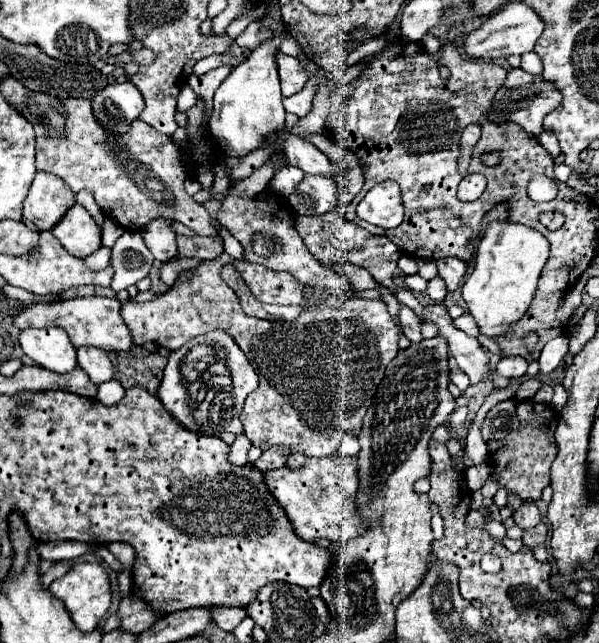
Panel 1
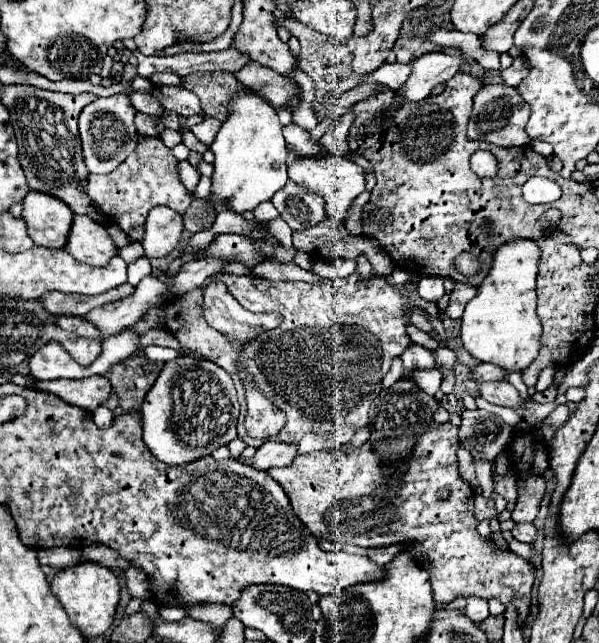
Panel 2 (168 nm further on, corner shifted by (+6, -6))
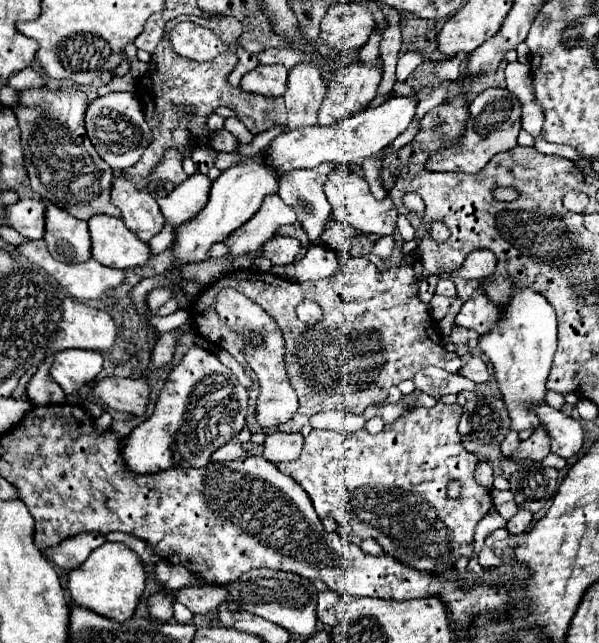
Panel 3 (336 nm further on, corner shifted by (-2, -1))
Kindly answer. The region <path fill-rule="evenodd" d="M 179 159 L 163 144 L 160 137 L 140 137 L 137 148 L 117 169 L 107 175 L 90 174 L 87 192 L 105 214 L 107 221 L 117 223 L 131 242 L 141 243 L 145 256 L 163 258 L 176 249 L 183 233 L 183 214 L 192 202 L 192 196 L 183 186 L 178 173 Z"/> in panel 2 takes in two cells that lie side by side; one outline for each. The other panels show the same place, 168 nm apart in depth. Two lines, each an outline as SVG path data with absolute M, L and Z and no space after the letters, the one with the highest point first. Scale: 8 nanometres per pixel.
M140 137L137 148L117 169L107 175L90 174L87 192L105 214L107 221L117 223L131 242L141 243L149 211L158 205L184 214L192 196L183 186L178 173L179 159L163 144L160 137Z
M158 205L149 211L141 246L148 258L163 258L176 249L183 233L183 214Z

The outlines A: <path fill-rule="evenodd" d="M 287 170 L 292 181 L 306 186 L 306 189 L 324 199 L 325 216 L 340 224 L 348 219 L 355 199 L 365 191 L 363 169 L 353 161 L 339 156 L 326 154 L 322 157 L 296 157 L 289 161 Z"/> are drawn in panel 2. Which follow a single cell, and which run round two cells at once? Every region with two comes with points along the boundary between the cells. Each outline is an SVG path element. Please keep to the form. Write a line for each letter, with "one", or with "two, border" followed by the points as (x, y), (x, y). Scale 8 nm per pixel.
A: one

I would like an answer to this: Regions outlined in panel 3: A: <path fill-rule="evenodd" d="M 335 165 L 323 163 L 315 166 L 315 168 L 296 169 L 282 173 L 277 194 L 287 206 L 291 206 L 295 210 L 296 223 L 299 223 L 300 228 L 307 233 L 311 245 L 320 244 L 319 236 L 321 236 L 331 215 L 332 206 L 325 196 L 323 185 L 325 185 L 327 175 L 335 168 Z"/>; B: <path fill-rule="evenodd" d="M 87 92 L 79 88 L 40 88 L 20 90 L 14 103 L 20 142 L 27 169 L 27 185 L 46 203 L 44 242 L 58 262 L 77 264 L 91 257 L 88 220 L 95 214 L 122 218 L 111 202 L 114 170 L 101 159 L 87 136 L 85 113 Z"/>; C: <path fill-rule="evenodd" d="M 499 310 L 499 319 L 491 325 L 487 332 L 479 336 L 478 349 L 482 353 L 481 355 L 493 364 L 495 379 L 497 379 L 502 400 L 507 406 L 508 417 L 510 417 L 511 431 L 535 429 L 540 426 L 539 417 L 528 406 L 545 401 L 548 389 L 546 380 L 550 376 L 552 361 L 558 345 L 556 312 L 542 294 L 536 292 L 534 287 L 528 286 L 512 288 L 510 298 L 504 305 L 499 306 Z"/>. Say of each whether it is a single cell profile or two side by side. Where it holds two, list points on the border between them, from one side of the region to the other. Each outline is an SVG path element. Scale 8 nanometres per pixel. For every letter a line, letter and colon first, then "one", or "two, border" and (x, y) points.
A: one
B: two, border (46, 203), (51, 202), (76, 218), (87, 221)
C: one

